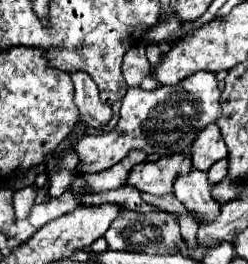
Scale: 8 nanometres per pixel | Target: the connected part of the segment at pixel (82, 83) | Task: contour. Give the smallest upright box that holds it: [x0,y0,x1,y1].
[70,71,112,129]

